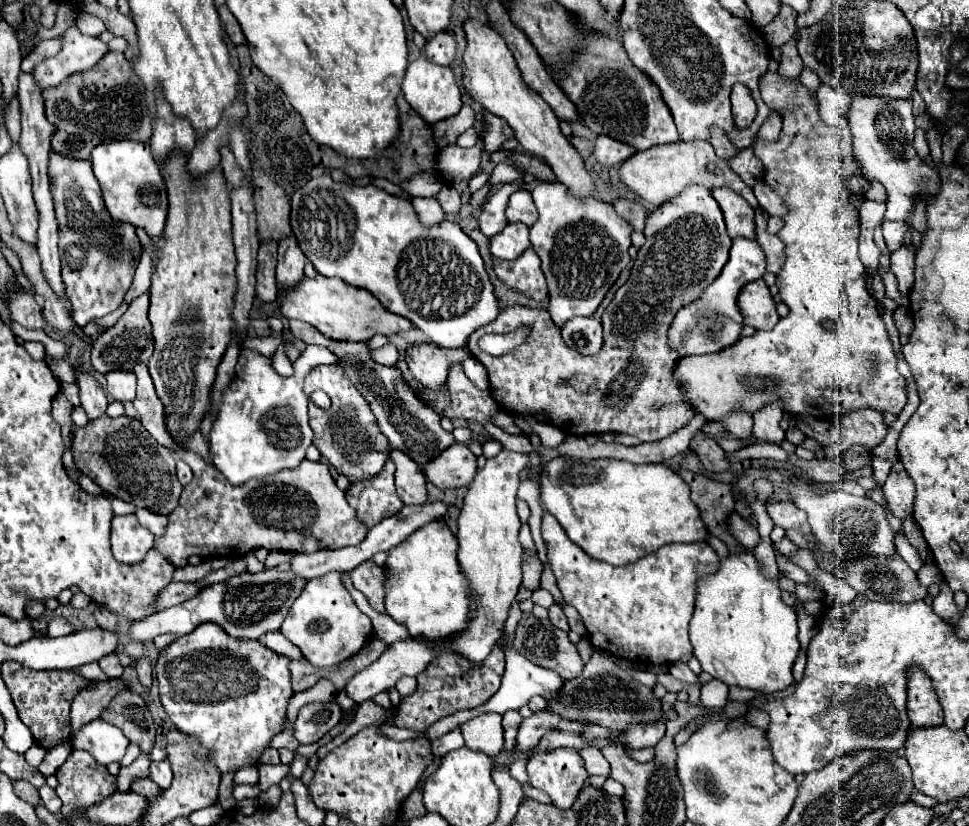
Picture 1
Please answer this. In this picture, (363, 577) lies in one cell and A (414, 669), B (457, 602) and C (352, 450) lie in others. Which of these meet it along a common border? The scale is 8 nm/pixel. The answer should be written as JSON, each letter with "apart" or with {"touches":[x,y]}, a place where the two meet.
{"A":"apart","B":{"touches":[383,588]},"C":"apart"}

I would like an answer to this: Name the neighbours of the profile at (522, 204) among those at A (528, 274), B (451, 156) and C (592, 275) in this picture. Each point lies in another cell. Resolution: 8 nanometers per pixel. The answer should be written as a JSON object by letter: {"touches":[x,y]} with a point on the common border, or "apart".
{"A":"apart","B":"apart","C":{"touches":[535,206]}}

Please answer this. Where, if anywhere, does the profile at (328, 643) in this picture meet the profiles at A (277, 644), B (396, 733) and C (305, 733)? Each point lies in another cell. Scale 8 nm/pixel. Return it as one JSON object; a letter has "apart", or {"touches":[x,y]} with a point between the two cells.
{"A":{"touches":[292,643]},"B":"apart","C":"apart"}

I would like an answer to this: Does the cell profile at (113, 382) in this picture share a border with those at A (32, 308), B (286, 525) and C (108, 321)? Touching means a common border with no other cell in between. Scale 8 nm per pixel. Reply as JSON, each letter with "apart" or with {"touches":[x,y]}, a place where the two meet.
{"A":"apart","B":{"touches":[136,384]},"C":"apart"}

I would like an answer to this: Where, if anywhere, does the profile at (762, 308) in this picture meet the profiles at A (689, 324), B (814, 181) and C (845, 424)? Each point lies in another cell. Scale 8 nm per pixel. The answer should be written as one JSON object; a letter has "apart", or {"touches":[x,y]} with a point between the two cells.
{"A":{"touches":[737,298]},"B":{"touches":[769,329]},"C":"apart"}

